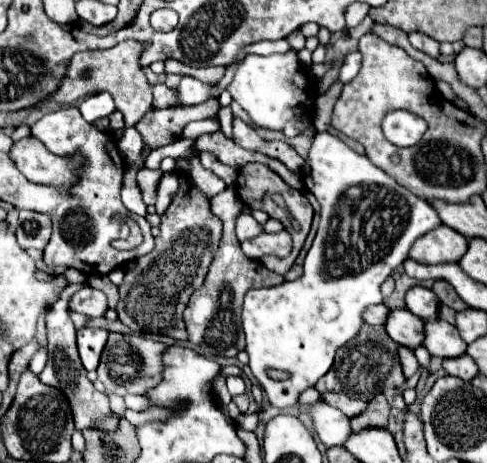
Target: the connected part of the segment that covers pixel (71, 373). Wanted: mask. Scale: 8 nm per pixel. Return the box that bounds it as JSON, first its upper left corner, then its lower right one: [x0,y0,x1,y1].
[39,285,111,429]

